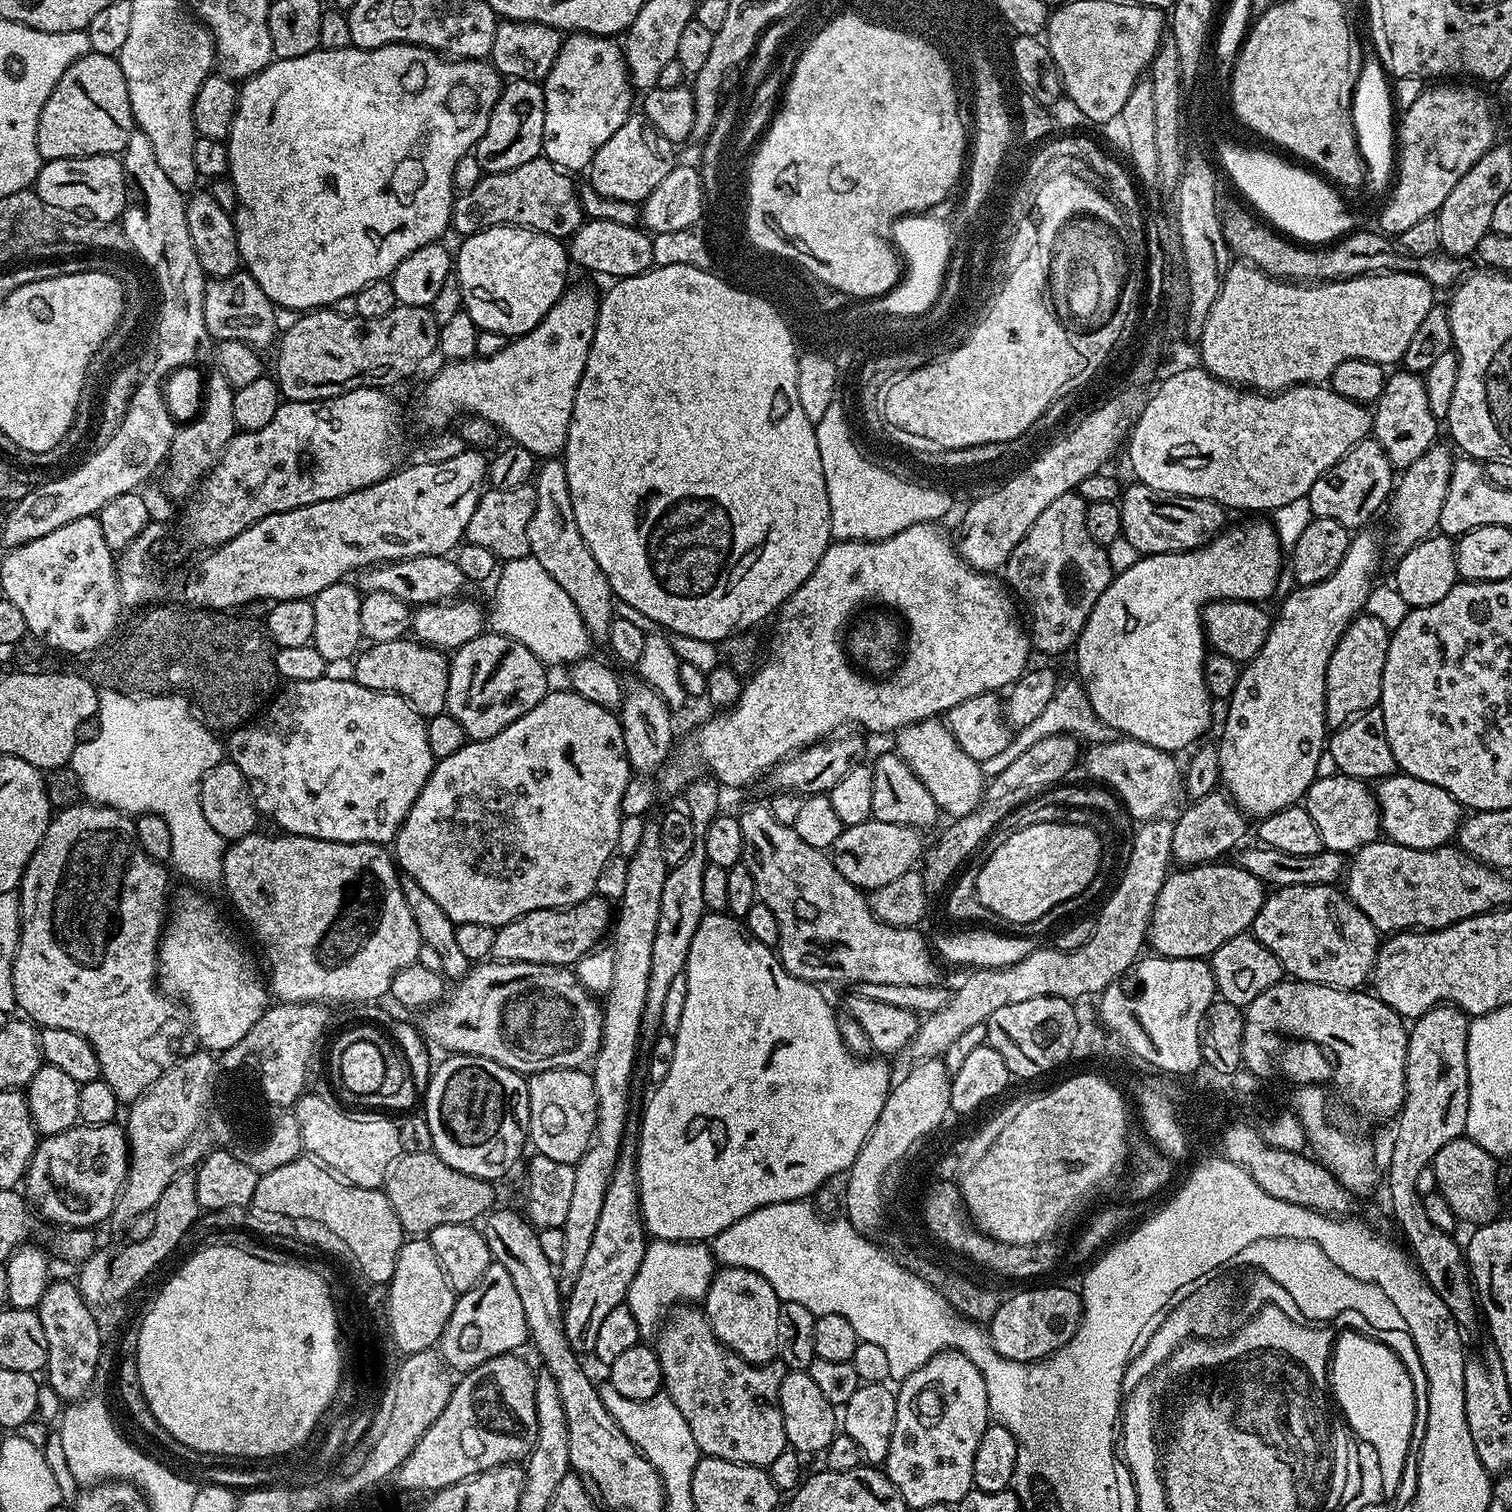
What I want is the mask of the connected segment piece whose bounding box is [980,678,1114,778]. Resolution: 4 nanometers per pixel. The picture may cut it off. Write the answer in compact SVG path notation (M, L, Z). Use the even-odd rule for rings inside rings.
M1061 679L1057 683L1054 694L1050 698L1050 702L1046 702L1042 714L1038 714L1038 718L1034 718L1034 722L1030 722L1030 726L1019 729L1009 739L1006 750L1002 750L1002 754L994 754L994 758L980 761L980 768L984 771L985 777L991 778L1002 774L1002 770L1006 770L1006 766L1010 766L1010 762L1014 762L1014 758L1018 758L1018 754L1022 754L1022 750L1030 750L1030 746L1048 740L1052 736L1061 734L1075 736L1077 740L1087 742L1089 745L1104 744L1113 739L1112 728L1106 726L1106 722L1102 722L1102 718L1098 718L1098 714L1094 714L1094 706L1090 706L1090 698L1084 693L1084 685L1080 683L1079 679L1071 679Z

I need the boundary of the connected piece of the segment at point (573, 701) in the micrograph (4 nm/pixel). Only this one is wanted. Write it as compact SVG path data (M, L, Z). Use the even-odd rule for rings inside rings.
M571 690L563 691L547 692L542 702L534 706L534 710L510 722L510 726L494 734L494 738L465 742L462 750L454 750L450 758L435 761L426 786L422 786L422 794L418 794L414 806L410 806L410 814L406 814L402 826L396 831L394 859L403 875L418 882L418 886L422 886L422 890L426 890L426 894L430 894L430 898L434 898L434 902L438 902L438 906L446 910L455 925L478 922L497 929L500 925L509 924L522 914L530 914L534 910L569 908L597 891L596 883L620 840L622 794L626 794L626 786L633 779L634 773L628 767L624 728L620 725L619 715L613 709L598 706L598 702L590 702L590 698L582 698L582 694Z

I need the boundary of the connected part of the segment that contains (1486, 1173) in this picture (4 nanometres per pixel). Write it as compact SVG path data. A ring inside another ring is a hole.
M1467 1136L1452 1139L1442 1146L1435 1156L1431 1168L1435 1172L1437 1191L1446 1199L1453 1214L1461 1222L1480 1227L1497 1219L1498 1210L1498 1166L1497 1159L1482 1150Z

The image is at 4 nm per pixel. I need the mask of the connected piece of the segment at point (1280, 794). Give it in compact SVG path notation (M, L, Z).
M1368 530L1357 531L1348 541L1342 566L1338 566L1330 578L1317 584L1293 587L1283 597L1280 613L1275 613L1262 650L1243 665L1238 686L1226 702L1228 713L1224 716L1224 729L1218 739L1218 762L1223 791L1231 796L1245 817L1263 818L1283 808L1299 805L1309 786L1316 781L1318 758L1326 750L1326 666L1330 666L1330 654L1334 646L1338 646L1350 621L1365 611L1367 596L1376 580L1380 552L1382 556L1382 544Z

